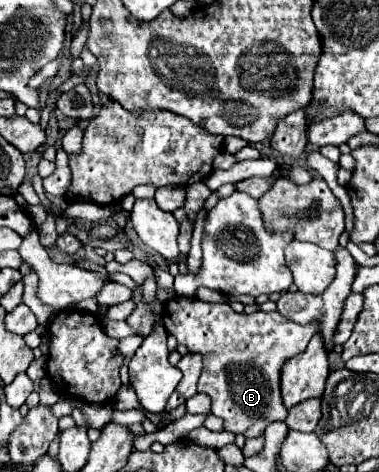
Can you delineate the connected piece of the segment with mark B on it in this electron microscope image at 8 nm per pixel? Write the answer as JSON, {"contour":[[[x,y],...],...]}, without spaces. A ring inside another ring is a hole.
{"contour":[[[175,297],[167,301],[163,323],[167,333],[173,335],[179,345],[185,345],[189,351],[203,355],[203,373],[197,385],[197,393],[209,395],[211,415],[219,415],[225,421],[223,431],[243,433],[245,437],[261,437],[269,423],[285,421],[287,409],[281,401],[281,391],[279,391],[281,367],[291,357],[303,353],[311,337],[321,331],[321,325],[317,321],[299,325],[285,319],[277,311],[273,313],[255,311],[251,315],[235,313],[227,303],[201,303],[197,297]]]}

